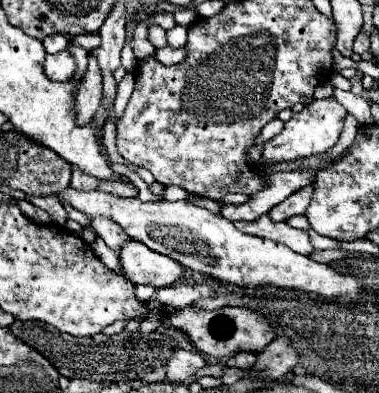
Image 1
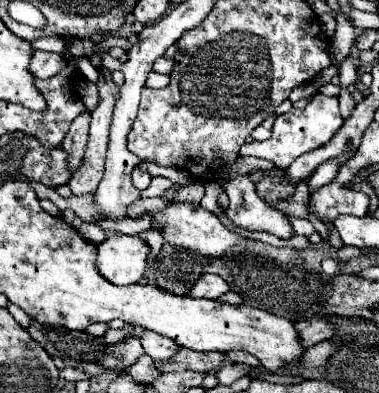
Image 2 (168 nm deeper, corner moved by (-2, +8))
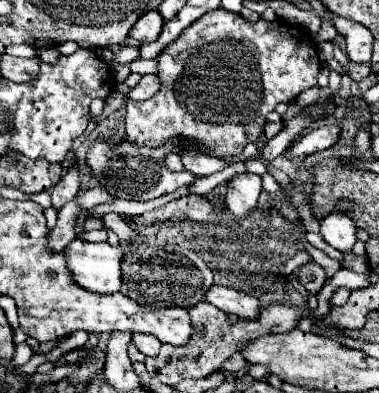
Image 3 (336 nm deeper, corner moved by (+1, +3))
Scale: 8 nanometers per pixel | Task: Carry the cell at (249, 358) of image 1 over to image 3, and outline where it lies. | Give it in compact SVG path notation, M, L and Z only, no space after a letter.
M235 353L233 357L229 357L229 359L223 363L223 371L229 371L229 373L241 371L243 367L247 367L247 361L241 357L241 353Z

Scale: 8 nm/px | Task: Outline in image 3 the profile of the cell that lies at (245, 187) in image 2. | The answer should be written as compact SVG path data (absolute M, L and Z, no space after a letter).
M241 173L229 179L225 203L235 217L245 219L255 211L259 193L261 193L261 177L253 173Z

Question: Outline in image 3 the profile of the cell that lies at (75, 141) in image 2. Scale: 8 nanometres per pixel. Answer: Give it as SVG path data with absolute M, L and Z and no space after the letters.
M73 165L69 173L51 189L51 201L53 201L55 211L59 211L77 193L79 193L79 175L77 175L77 165Z

